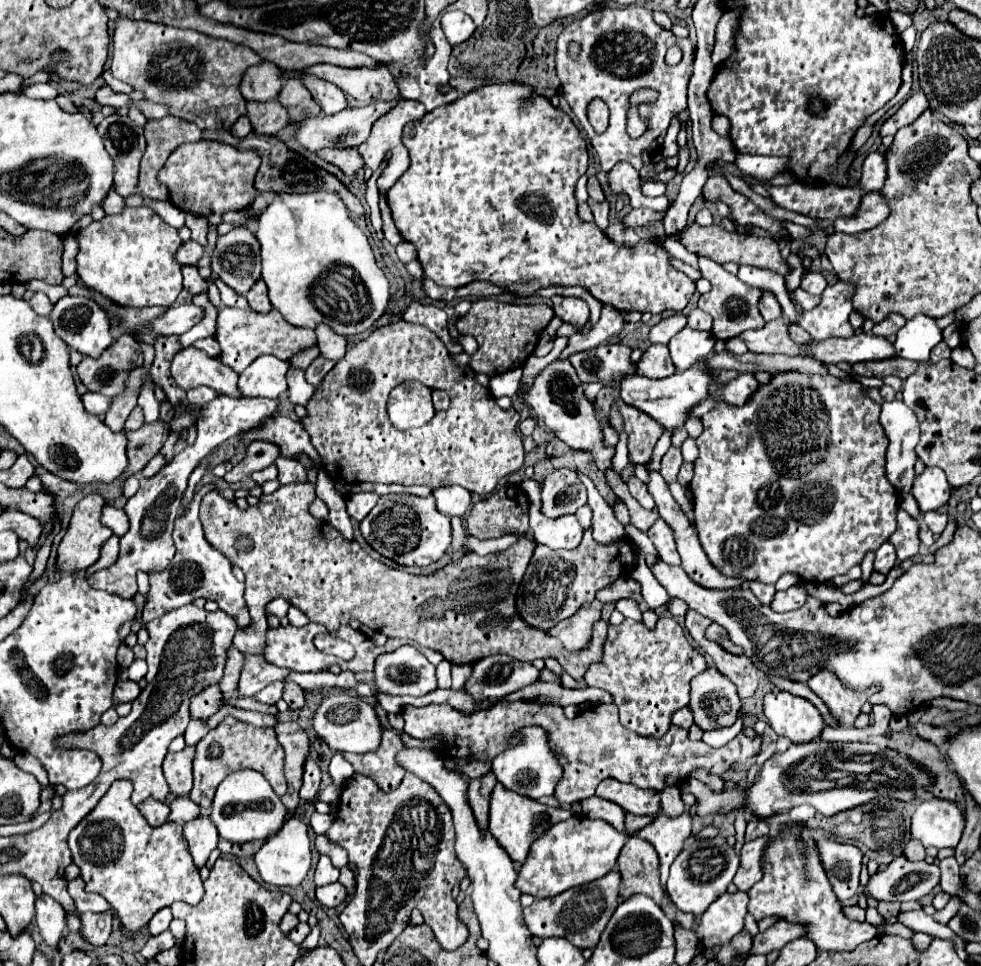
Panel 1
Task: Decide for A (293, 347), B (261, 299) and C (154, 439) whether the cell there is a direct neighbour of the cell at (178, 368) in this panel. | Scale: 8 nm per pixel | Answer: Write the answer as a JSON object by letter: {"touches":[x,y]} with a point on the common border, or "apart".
{"A":{"touches":[228,366]},"B":"apart","C":"apart"}

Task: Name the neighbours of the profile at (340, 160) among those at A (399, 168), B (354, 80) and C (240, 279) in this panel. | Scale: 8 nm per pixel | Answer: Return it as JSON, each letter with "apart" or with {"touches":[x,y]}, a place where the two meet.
{"A":{"touches":[361,157]},"B":"apart","C":"apart"}

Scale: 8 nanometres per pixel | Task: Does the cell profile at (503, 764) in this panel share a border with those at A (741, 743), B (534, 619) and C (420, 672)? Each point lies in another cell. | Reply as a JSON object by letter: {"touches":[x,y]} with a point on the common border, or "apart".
{"A":{"touches":[548,750]},"B":"apart","C":"apart"}

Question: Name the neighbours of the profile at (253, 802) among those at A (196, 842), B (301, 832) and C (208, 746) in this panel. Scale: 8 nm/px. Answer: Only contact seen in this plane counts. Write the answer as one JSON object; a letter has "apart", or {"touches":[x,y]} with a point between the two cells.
{"A":{"touches":[213,825]},"B":{"touches":[278,831]},"C":{"touches":[242,769]}}

